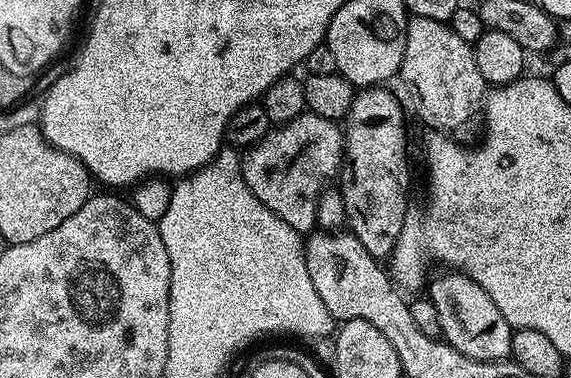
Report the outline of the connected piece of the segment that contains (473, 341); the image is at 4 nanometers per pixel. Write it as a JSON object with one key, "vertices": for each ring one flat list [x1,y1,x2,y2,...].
{"vertices":[[444,272,427,287,427,297,431,298,434,308,438,308,438,324,443,341,449,342,458,352,475,362,499,362,507,359,512,353,513,323,502,316,494,300,486,296,474,280,462,272]]}

